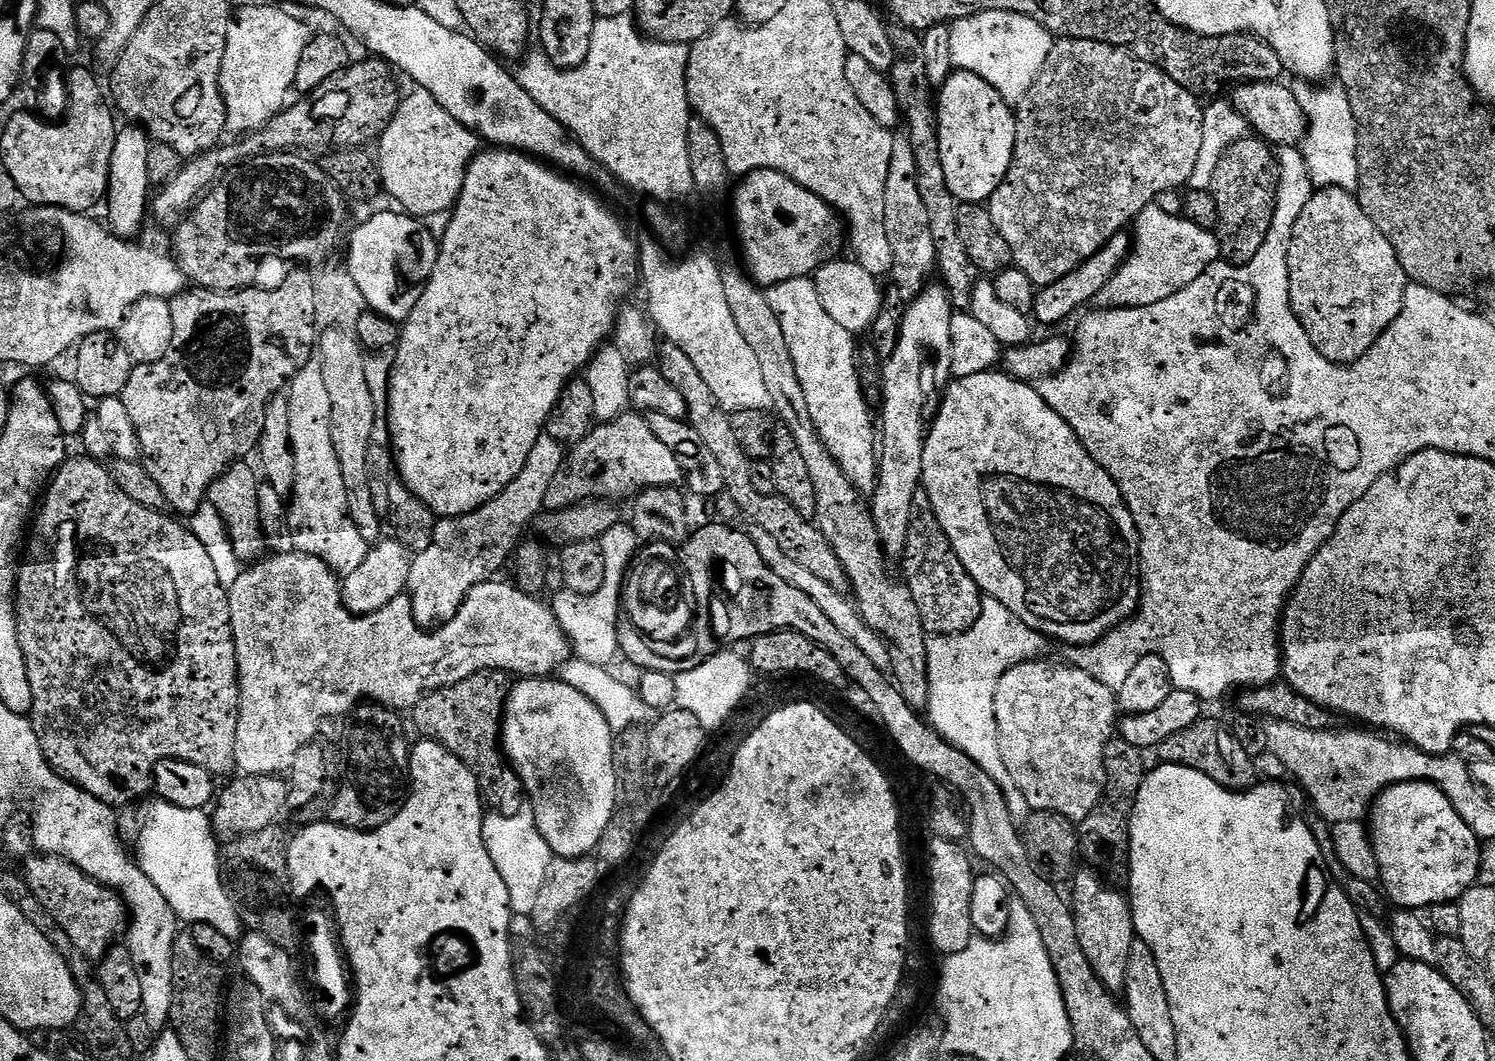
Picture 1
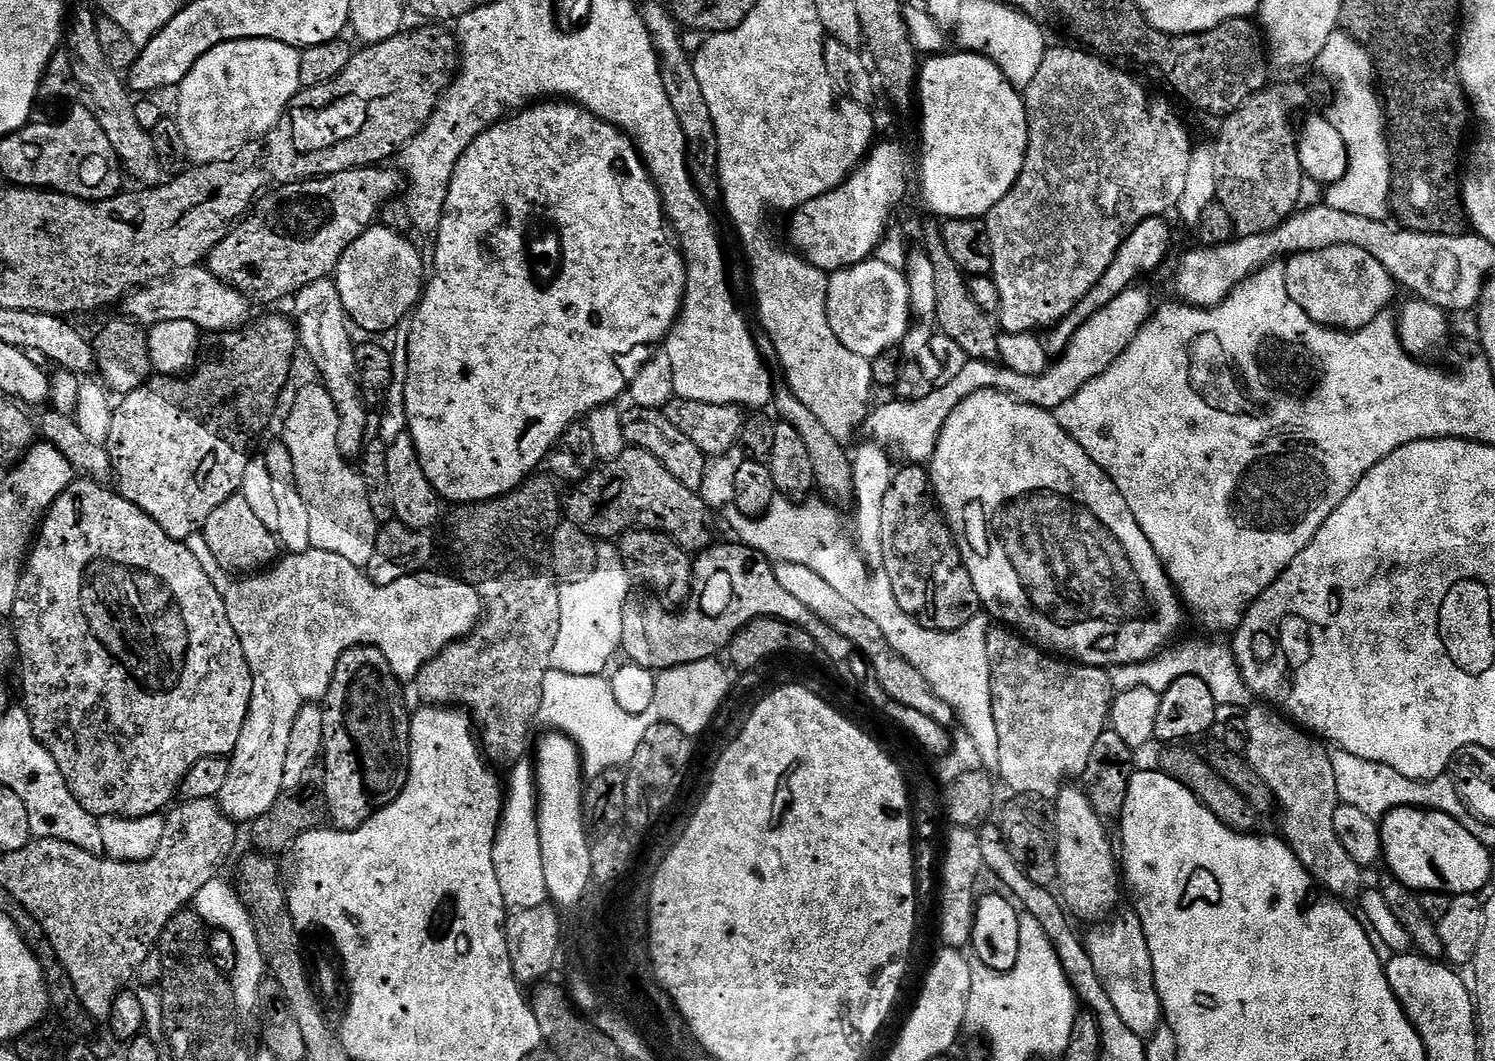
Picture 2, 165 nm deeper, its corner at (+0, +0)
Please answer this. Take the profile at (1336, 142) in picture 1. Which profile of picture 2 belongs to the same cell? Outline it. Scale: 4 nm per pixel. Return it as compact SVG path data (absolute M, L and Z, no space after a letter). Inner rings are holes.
M1337 30L1330 34L1326 46L1322 46L1322 54L1317 58L1315 67L1320 68L1326 79L1336 83L1332 109L1327 109L1326 115L1332 121L1334 130L1342 134L1348 155L1346 174L1338 182L1327 185L1322 196L1323 203L1346 214L1385 219L1392 206L1392 149L1372 56L1348 32Z

